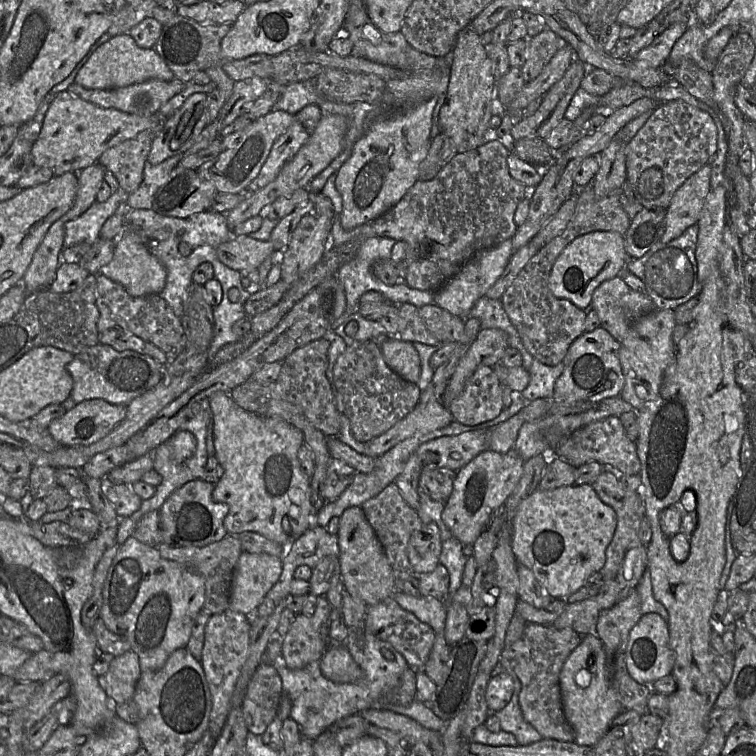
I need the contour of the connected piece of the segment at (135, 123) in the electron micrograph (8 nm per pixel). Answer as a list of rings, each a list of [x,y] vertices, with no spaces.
[[[67,90],[56,94],[45,116],[41,132],[32,148],[34,166],[48,167],[54,176],[67,172],[80,173],[96,163],[109,148],[134,138],[153,127],[161,114],[142,117],[114,108],[102,108],[74,96]]]

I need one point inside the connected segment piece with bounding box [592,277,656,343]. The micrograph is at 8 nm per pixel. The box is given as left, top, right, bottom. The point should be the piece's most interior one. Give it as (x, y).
(619, 307)

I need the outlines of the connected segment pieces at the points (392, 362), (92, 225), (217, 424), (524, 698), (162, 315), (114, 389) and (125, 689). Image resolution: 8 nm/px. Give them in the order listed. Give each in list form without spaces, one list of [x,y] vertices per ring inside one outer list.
[[[387,337],[381,343],[386,364],[400,377],[417,384],[421,375],[421,360],[413,343]]]
[[[119,189],[114,191],[105,202],[94,202],[93,205],[78,218],[65,225],[64,249],[80,243],[94,244],[100,238],[100,231],[118,207],[127,202],[129,194]]]
[[[218,391],[209,400],[213,412],[215,456],[221,465],[221,478],[214,487],[212,499],[215,502],[227,504],[229,507],[229,512],[223,522],[225,530],[233,536],[239,536],[244,532],[255,532],[287,548],[313,526],[317,513],[311,503],[310,478],[304,474],[297,456],[299,448],[304,443],[302,431],[280,417],[262,417],[242,409],[227,392]]]
[[[528,623],[521,638],[501,652],[499,665],[508,674],[515,674],[521,683],[519,705],[523,717],[542,738],[575,742],[575,732],[563,710],[560,673],[581,640],[582,636],[569,628],[556,629],[547,624]]]
[[[101,274],[96,275],[96,281],[96,306],[99,310],[97,329],[99,333],[112,328],[121,328],[157,346],[166,354],[169,361],[173,361],[185,349],[188,339],[182,326],[182,320],[175,315],[171,306],[160,295],[133,297],[121,284]]]
[[[98,343],[74,355],[67,365],[74,386],[71,397],[76,404],[103,399],[111,404],[128,405],[134,398],[154,388],[163,379],[162,367],[153,358],[132,350],[117,351],[110,345]]]
[[[129,650],[114,657],[102,679],[103,688],[112,705],[133,698],[141,675],[138,655]]]

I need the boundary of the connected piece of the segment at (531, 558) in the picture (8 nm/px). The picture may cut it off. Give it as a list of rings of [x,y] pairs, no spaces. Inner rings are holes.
[[[590,484],[562,486],[551,490],[538,488],[519,504],[512,520],[512,551],[519,565],[529,568],[553,599],[566,599],[605,565],[606,549],[613,538],[616,525],[616,512],[601,501]]]

